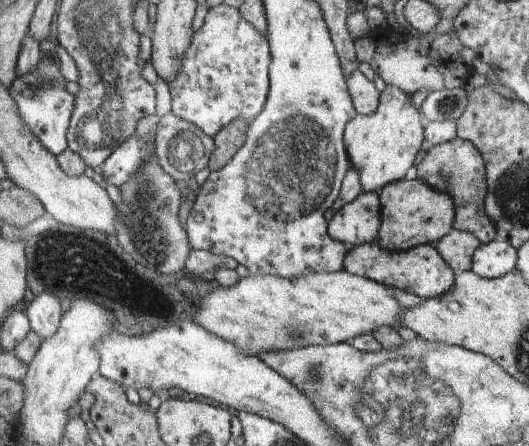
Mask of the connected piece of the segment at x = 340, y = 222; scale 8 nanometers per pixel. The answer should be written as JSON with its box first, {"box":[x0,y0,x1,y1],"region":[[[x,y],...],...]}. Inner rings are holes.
{"box":[329,192,383,247],"region":[[[362,192],[354,201],[344,203],[329,223],[330,235],[337,240],[346,242],[350,247],[361,243],[372,243],[379,237],[382,223],[383,207],[380,192]]]}

